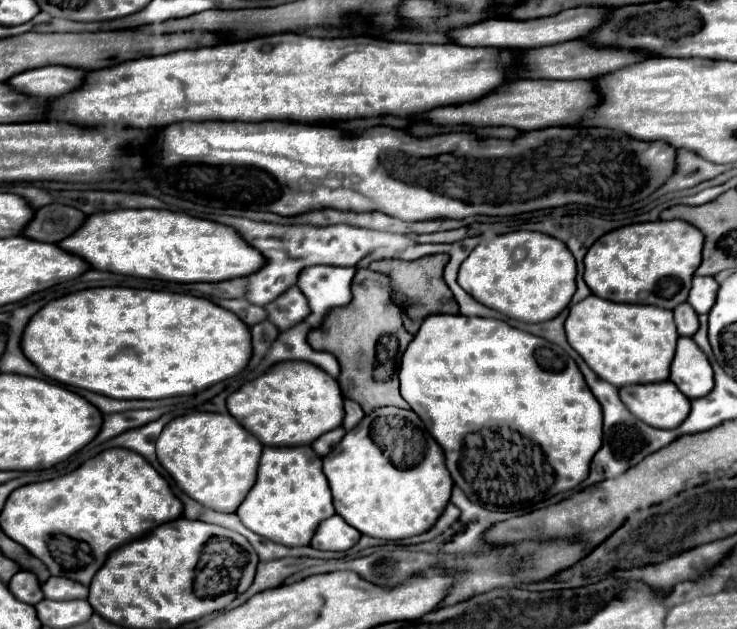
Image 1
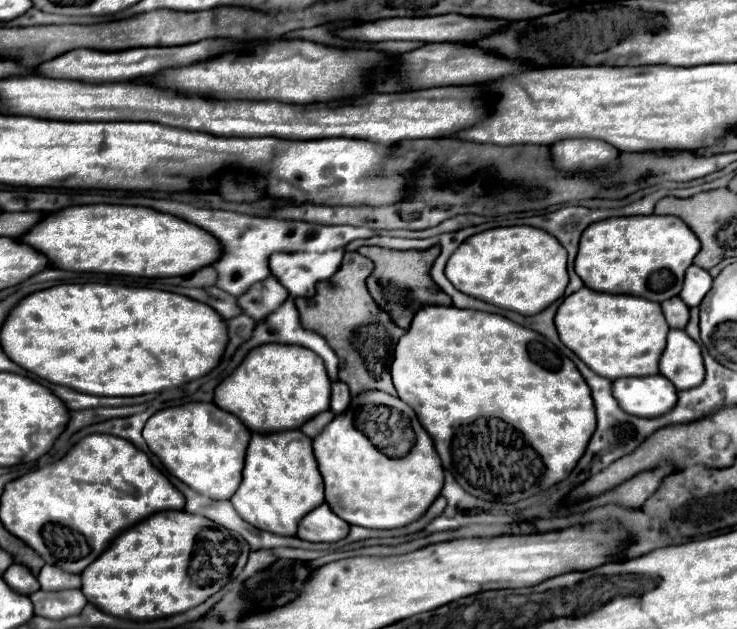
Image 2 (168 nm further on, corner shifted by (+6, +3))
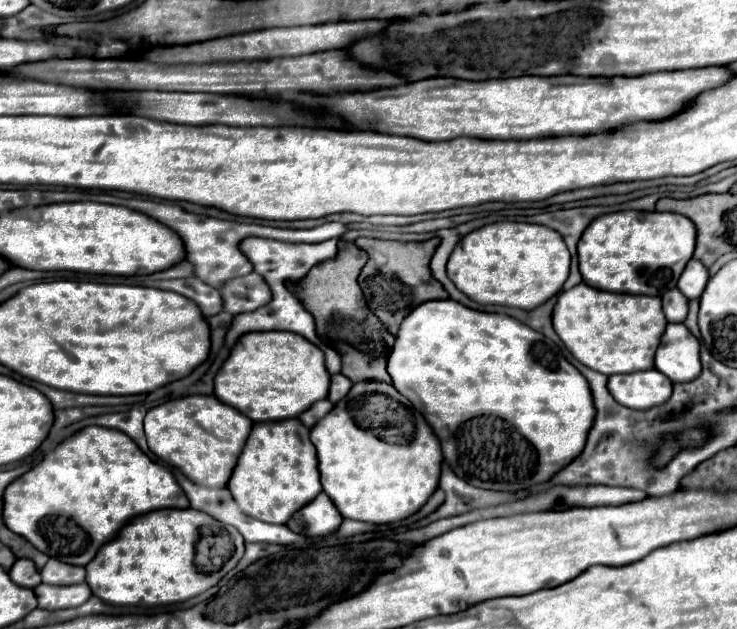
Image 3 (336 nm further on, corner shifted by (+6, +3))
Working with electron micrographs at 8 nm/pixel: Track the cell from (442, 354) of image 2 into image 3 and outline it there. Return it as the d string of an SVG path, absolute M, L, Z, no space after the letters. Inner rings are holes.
M431 300L421 306L417 306L401 324L395 346L387 360L387 372L393 378L393 386L397 392L401 392L429 422L435 436L441 440L443 458L453 468L453 472L469 482L471 486L485 488L485 490L499 490L499 492L517 492L527 490L535 484L543 484L551 480L565 464L575 460L581 454L581 448L585 446L589 428L593 426L593 398L589 392L589 384L581 372L565 360L559 346L545 338L541 332L531 330L529 326L521 324L519 320L507 316L507 314L489 314L489 312L477 312L471 308L465 308L463 304L457 304L455 300Z

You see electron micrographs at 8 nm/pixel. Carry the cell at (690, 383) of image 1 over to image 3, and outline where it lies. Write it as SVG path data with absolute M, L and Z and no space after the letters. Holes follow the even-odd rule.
M667 324L655 354L655 368L671 382L691 382L701 374L699 340L685 324Z

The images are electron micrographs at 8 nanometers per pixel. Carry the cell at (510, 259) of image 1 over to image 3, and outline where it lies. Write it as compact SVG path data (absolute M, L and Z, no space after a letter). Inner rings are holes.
M495 222L469 232L449 256L447 276L479 304L533 310L561 292L569 276L569 250L555 230L525 222Z

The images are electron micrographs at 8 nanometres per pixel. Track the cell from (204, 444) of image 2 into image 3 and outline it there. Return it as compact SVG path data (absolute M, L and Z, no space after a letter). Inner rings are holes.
M185 396L155 406L145 416L149 450L179 468L191 482L205 488L225 488L249 438L253 422L235 408L221 404L215 396Z

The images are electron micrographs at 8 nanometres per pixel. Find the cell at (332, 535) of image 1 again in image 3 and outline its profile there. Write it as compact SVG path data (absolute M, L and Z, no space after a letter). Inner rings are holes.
M321 492L317 496L317 500L309 502L305 508L301 508L301 512L297 512L297 516L293 516L293 520L289 520L289 528L293 528L293 532L297 534L305 534L305 536L327 536L331 532L335 532L343 522L343 516L337 512L335 504L329 500L329 496L325 496L325 492Z

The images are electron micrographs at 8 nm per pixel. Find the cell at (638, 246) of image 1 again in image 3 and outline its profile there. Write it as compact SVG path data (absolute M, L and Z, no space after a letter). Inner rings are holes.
M613 212L595 218L579 240L579 272L583 282L607 292L663 296L677 280L693 256L695 228L685 216L669 212Z

